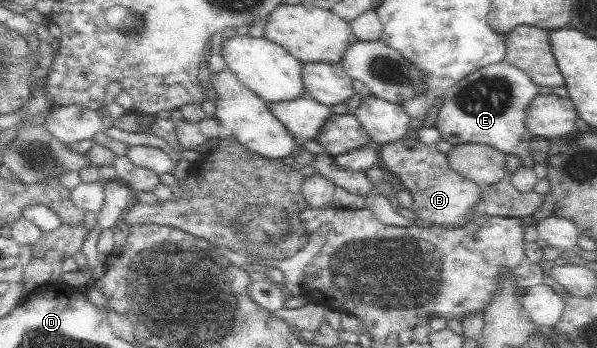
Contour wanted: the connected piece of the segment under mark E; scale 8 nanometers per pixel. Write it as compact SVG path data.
M500 60L470 72L457 84L447 89L443 94L443 102L440 106L434 127L440 132L443 140L450 144L485 144L495 148L503 154L513 154L517 158L529 158L532 155L532 142L536 136L529 132L525 125L529 104L539 96L540 87L535 84L528 72Z

